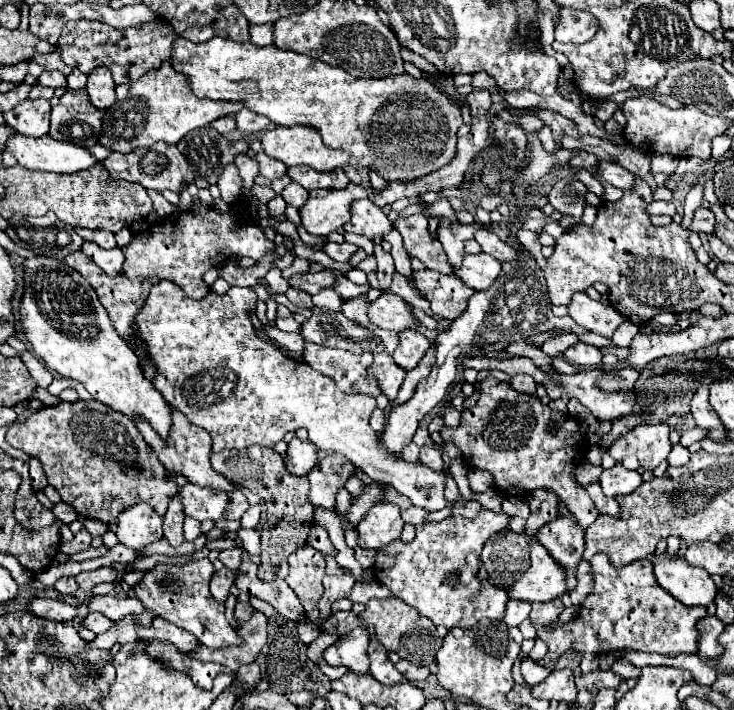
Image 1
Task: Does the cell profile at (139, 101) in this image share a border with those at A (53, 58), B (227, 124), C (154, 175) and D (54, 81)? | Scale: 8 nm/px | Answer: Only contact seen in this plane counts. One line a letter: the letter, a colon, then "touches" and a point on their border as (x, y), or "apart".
A: apart
B: touches (221, 117)
C: touches (145, 146)
D: apart

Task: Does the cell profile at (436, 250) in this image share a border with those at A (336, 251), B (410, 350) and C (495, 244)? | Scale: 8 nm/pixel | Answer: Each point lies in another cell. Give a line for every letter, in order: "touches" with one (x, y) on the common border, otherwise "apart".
A: apart
B: apart
C: apart

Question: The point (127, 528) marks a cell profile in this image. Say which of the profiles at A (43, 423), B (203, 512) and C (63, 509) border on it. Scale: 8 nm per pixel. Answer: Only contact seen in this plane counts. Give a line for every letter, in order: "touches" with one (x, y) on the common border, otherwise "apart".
A: touches (138, 503)
B: apart
C: apart

